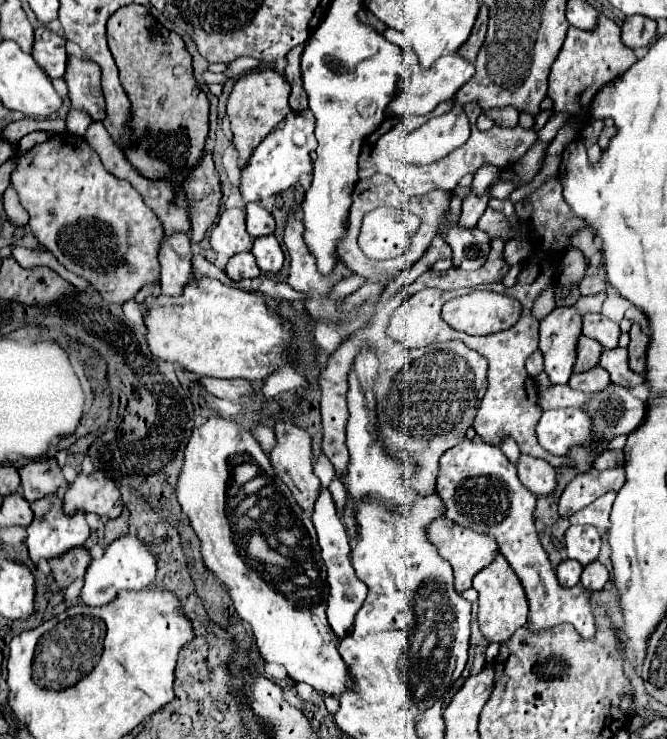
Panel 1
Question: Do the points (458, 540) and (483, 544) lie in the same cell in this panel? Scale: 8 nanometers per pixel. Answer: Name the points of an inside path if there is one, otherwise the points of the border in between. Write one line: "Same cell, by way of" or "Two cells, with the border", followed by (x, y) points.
Same cell, by way of (470, 537)

